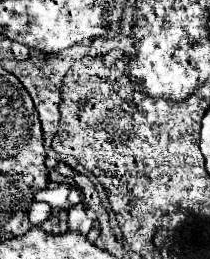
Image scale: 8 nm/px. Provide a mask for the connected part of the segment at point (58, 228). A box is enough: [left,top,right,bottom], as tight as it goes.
[37,208,67,234]

